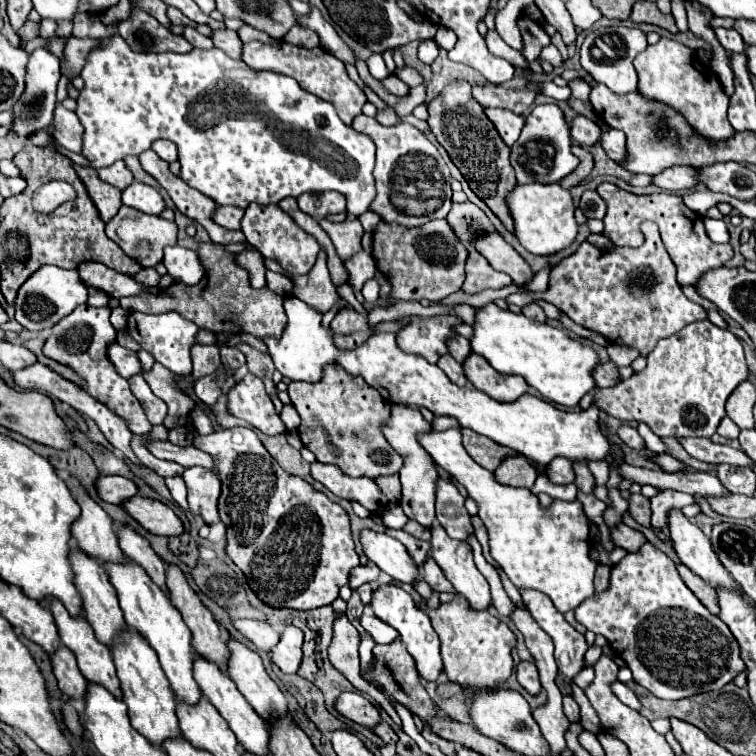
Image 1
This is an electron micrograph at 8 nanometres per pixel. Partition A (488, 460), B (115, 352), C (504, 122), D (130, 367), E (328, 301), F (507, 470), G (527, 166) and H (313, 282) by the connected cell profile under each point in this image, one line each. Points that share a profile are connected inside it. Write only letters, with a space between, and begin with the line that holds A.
A
B D
C
E H
F
G

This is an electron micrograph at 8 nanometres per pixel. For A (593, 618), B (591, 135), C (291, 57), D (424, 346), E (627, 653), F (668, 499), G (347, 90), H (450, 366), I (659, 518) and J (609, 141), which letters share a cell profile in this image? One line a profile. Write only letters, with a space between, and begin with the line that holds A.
A E
B
C G
D
F I
H
J

